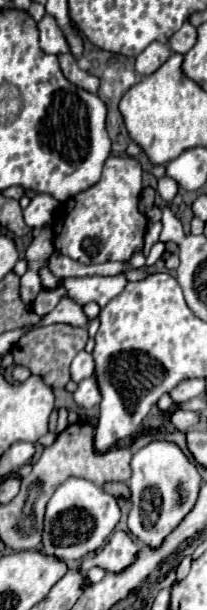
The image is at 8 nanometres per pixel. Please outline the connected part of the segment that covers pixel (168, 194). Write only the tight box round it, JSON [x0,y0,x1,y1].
[157,178,177,202]

